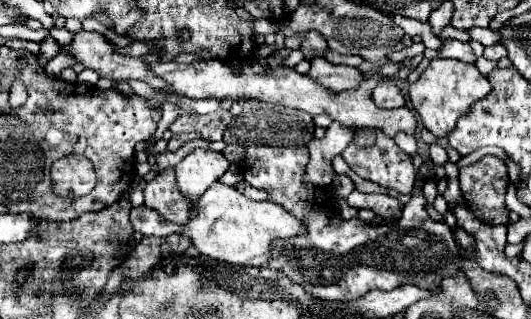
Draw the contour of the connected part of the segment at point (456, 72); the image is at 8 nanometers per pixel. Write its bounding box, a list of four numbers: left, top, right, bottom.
[409,58,491,138]

